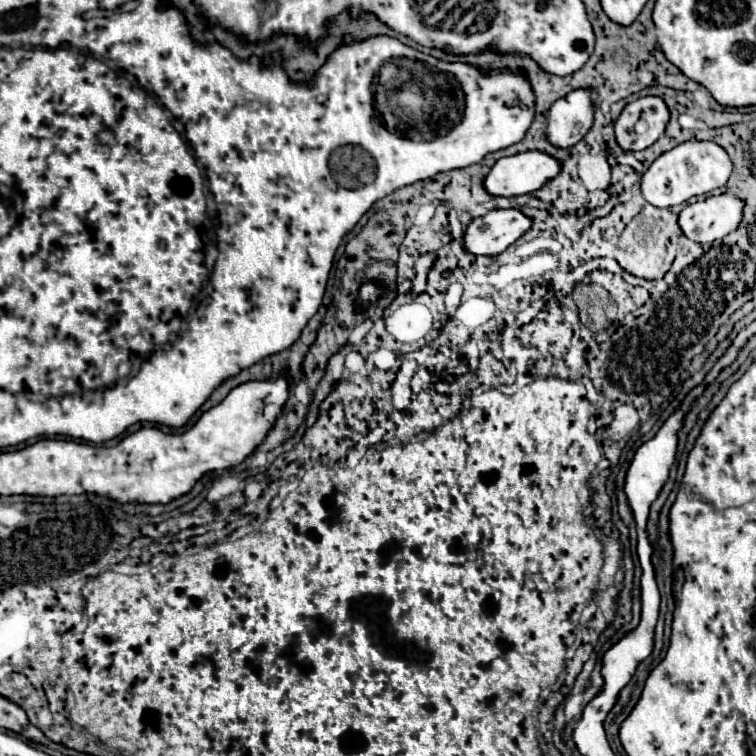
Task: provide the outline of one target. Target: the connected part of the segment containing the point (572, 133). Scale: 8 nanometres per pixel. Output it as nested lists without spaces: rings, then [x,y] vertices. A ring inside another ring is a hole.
[[[576,89],[558,99],[548,111],[548,137],[556,147],[576,145],[594,123],[592,89]]]

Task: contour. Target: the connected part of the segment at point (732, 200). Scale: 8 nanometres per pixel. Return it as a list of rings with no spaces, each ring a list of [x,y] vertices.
[[[732,193],[712,195],[688,205],[680,213],[680,227],[686,237],[710,243],[736,231],[744,213],[744,201]]]

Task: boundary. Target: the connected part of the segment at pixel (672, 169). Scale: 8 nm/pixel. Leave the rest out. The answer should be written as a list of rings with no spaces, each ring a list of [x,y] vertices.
[[[686,141],[672,151],[660,155],[642,177],[642,195],[656,207],[670,207],[688,201],[694,195],[704,195],[712,189],[724,187],[732,173],[728,153],[714,141]]]

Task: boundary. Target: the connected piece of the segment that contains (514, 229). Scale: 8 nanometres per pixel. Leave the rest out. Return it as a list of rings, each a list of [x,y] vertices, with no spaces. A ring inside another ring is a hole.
[[[494,209],[482,217],[476,217],[466,229],[466,249],[474,255],[500,255],[516,239],[520,239],[532,227],[532,219],[520,209]]]

